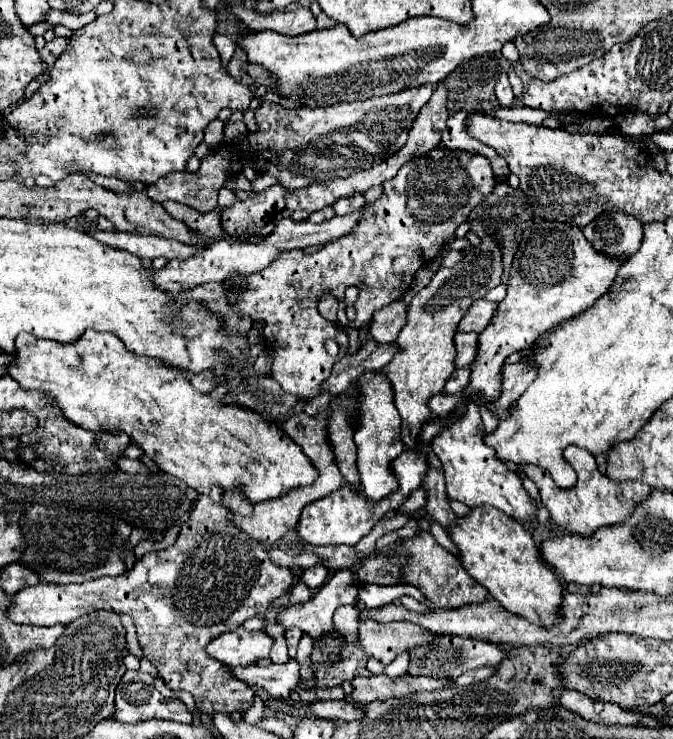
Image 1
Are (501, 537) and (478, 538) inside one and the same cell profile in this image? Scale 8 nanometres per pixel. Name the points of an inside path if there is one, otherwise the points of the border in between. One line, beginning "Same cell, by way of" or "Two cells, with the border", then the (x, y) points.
Same cell, by way of (489, 537)

